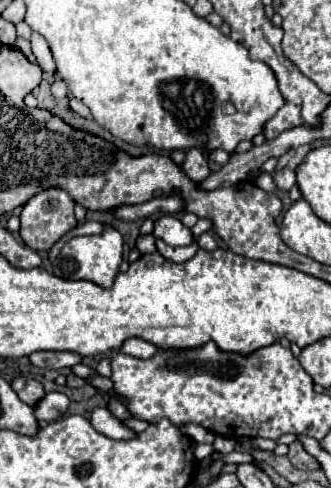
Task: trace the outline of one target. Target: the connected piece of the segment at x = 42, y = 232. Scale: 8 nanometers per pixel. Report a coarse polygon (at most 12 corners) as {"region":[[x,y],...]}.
{"region":[[44,189],[20,213],[20,237],[48,251],[76,227],[74,199]]}

